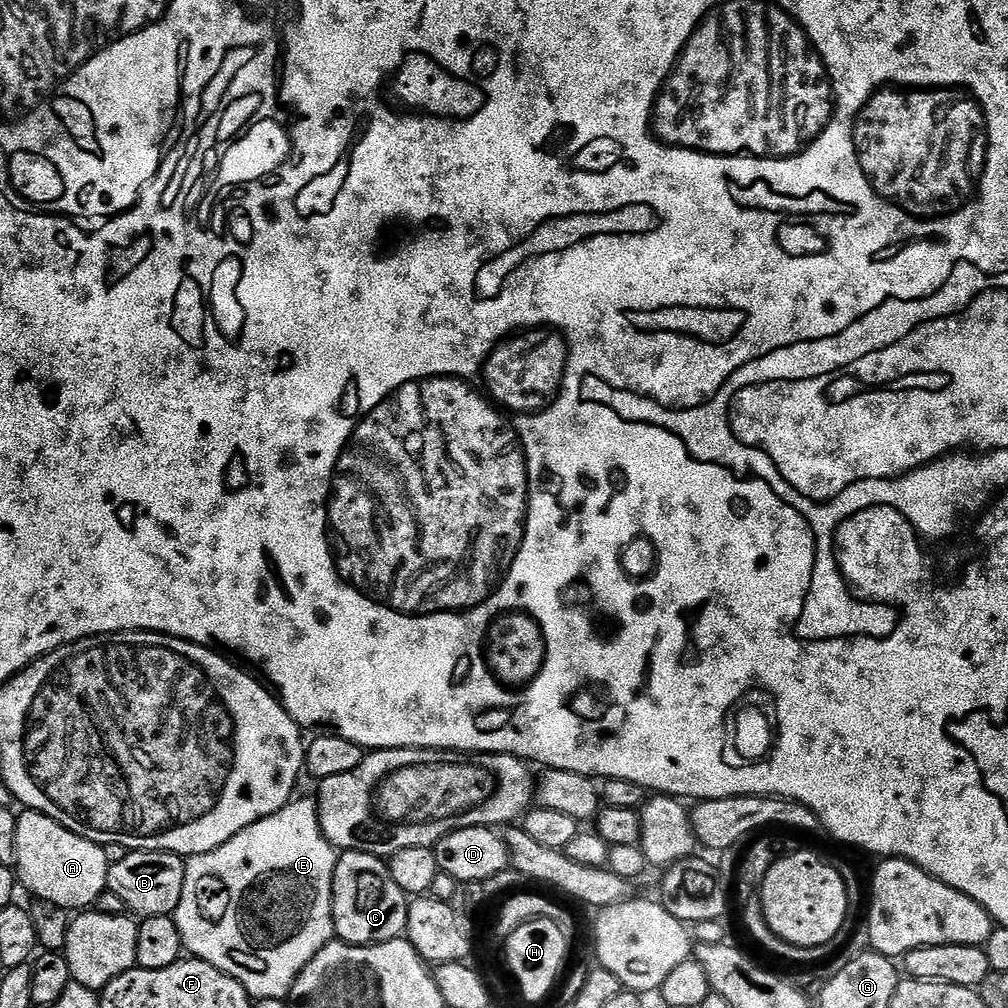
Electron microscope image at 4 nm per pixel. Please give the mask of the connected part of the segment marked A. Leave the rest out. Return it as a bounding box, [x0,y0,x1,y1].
[14,810,108,910]

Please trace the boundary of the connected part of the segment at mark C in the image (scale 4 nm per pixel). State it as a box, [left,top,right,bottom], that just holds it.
[332,851,410,944]

